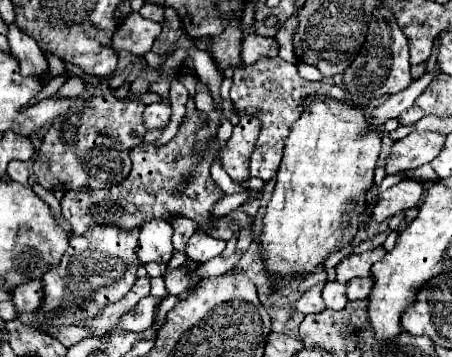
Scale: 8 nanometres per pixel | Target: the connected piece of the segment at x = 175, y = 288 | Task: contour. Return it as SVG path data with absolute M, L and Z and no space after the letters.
M174 269L172 273L168 273L164 277L166 281L166 289L170 291L170 295L180 295L184 289L188 289L192 283L196 283L198 279L188 277L188 273L184 273L182 269Z

